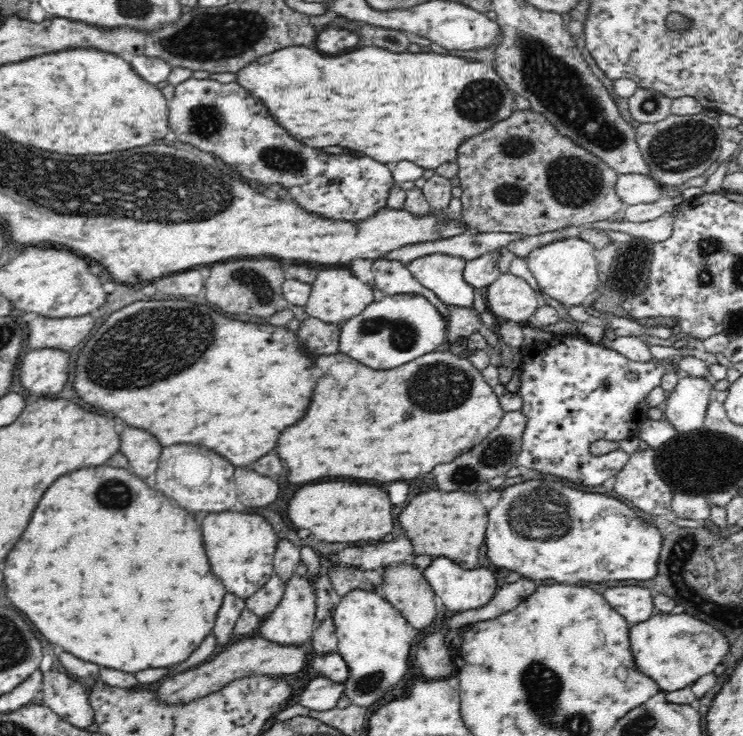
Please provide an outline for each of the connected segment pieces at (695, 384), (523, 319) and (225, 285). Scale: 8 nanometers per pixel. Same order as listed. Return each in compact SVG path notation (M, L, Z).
M679 374L677 385L666 393L664 420L678 432L704 428L705 416L714 390L706 377Z
M512 273L501 275L486 288L486 303L490 316L506 319L506 322L530 323L538 308L537 292L524 279Z
M252 258L252 260L232 260L212 266L210 276L206 278L206 298L216 304L226 314L246 314L268 319L275 313L288 308L281 287L286 280L284 268L280 262L270 258Z

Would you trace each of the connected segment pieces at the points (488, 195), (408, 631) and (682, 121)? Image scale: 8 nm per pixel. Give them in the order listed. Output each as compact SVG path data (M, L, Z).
M515 109L510 116L478 136L468 138L458 154L463 220L474 232L508 232L536 236L567 226L610 220L624 207L614 190L619 173L571 138L560 134L548 119L534 110Z
M351 590L333 614L338 653L348 665L344 694L356 706L372 707L410 670L410 646L418 631L378 591Z
M704 112L688 116L670 115L653 123L640 123L635 129L638 146L648 163L651 176L668 187L678 186L694 176L710 173L717 166L720 140L726 132L716 118L710 118Z

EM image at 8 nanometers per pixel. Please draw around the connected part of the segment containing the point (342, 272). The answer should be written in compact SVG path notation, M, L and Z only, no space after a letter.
M348 266L319 268L318 276L311 285L311 294L304 311L310 315L310 318L340 326L350 318L362 314L364 309L374 302L374 291L373 287L352 275Z

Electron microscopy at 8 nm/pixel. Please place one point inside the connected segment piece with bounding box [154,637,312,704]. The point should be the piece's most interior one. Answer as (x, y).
(256, 655)

